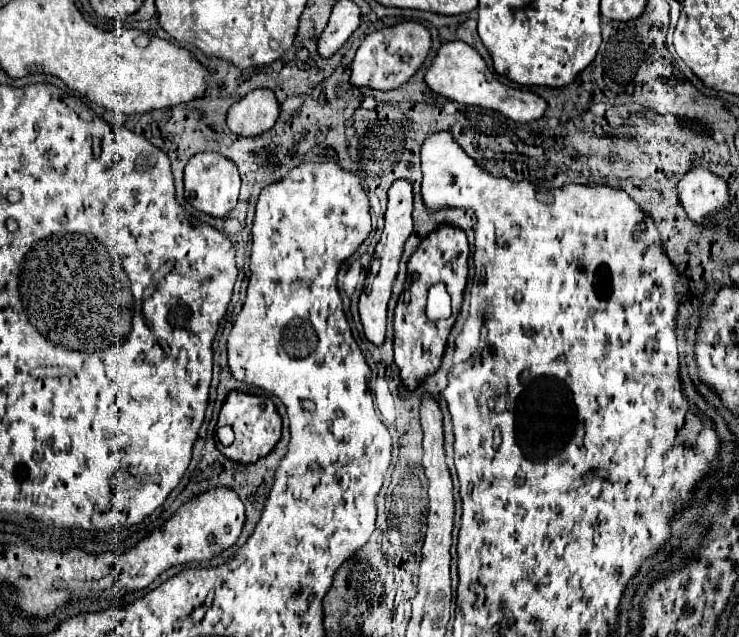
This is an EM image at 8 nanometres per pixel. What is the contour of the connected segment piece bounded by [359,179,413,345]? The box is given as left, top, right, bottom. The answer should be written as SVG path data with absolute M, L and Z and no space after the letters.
M397 179L389 187L389 205L387 205L387 213L385 213L385 229L383 229L383 235L381 235L379 243L375 245L375 259L371 261L369 277L367 277L367 281L363 285L363 293L359 297L361 323L365 327L367 339L373 345L381 345L383 339L385 339L387 303L389 303L389 295L391 295L391 285L393 285L393 281L397 277L399 257L403 253L403 245L405 245L407 237L413 233L411 211L413 211L413 183L407 181L407 179Z

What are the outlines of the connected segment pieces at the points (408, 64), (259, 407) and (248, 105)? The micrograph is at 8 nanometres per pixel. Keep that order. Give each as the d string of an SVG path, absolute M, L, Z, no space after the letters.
M411 21L373 31L361 41L357 49L351 65L351 83L358 88L368 87L373 90L399 89L421 69L431 51L431 45L433 41L429 29Z
M231 391L221 407L219 423L215 430L225 425L233 427L235 441L229 447L223 447L221 443L217 442L217 449L227 459L233 459L237 463L255 463L257 459L265 457L277 445L277 439L281 437L281 417L277 415L275 405L269 397L257 397L257 395L249 395L249 393L241 393L241 391Z
M257 89L233 103L227 113L227 127L245 137L255 137L269 131L279 117L279 103L269 89Z

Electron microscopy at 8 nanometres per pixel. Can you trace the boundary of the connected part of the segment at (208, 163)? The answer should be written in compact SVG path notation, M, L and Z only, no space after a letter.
M197 153L185 167L185 199L199 211L211 217L225 217L235 205L239 197L239 171L237 165L217 153Z

